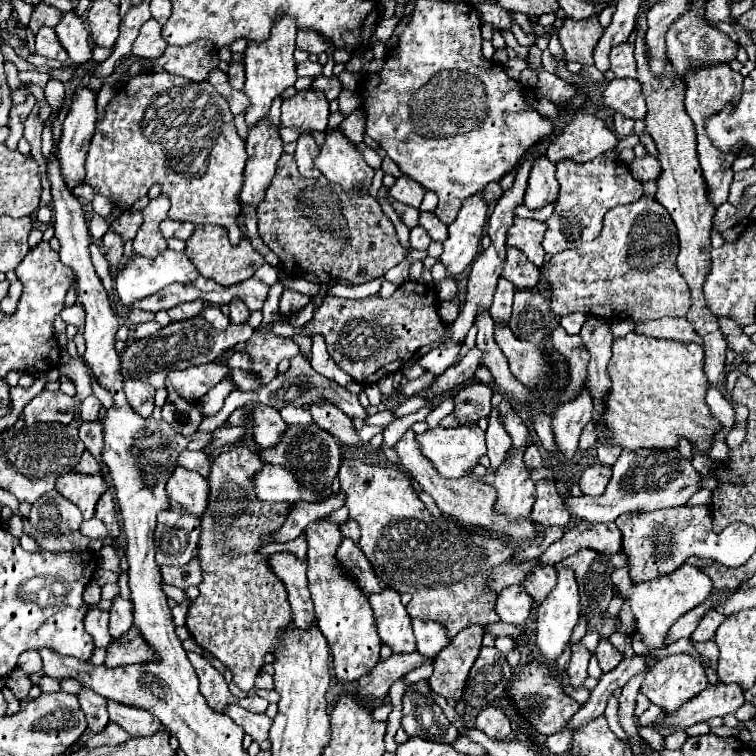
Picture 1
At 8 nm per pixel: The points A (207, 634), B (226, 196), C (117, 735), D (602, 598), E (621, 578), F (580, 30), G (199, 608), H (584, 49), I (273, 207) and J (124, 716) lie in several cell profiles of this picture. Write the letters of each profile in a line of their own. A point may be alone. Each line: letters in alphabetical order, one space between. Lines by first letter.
A G
B
C
D
E
F H
I
J

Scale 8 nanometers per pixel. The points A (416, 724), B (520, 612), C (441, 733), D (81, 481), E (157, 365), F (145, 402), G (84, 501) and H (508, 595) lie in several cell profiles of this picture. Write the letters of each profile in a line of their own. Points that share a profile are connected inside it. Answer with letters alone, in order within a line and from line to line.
A C
B H
D G
E
F

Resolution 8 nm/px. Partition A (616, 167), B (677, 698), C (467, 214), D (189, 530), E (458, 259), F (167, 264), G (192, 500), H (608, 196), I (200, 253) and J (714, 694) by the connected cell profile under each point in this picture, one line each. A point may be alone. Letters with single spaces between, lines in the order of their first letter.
A H
B
C E
D
F
G
I
J

